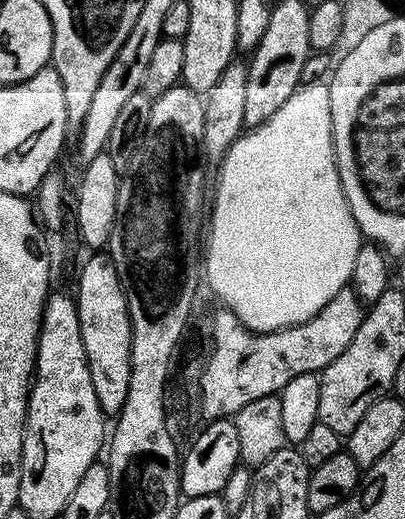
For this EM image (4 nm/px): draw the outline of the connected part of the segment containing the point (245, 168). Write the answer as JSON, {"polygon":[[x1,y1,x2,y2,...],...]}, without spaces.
{"polygon":[[308,83,298,86,293,95,269,120,260,127,253,127,236,139,226,157,218,164,220,176,216,179,216,200,211,200,212,232,207,232,208,252,202,255,202,271,208,274,208,283,212,291,221,299,223,306,234,312,240,322,250,331,277,331,283,327,292,327,295,323,306,321,322,309,331,299,349,286,354,269,354,257,358,257,358,249,362,245,362,236,354,217,348,208,348,202,342,189,342,181,338,177,336,154,332,144,332,122,330,121,330,93,328,83]]}

